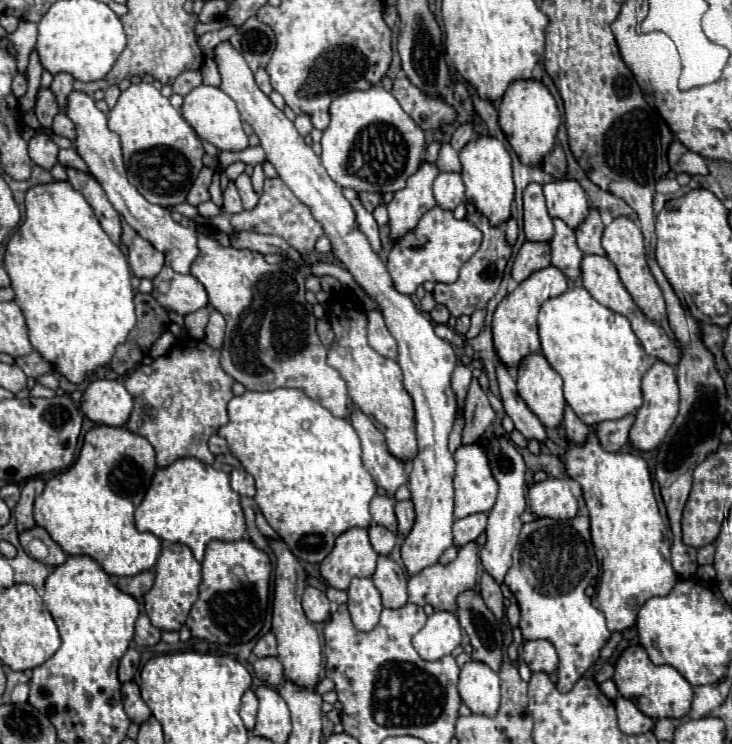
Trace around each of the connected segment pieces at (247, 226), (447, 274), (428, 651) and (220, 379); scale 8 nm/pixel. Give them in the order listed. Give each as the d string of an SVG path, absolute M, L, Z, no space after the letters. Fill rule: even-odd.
M280 177L266 179L264 191L260 195L260 203L250 211L242 211L242 213L232 215L230 221L238 231L254 231L254 233L278 235L278 237L286 239L286 243L290 243L290 247L294 247L300 255L312 253L316 239L320 235L324 235L320 223L312 217L310 209L304 203L298 201L298 197L284 185L284 181Z
M436 205L420 217L412 231L394 243L388 255L388 273L392 275L396 289L406 295L412 295L424 281L454 283L454 279L458 279L460 267L478 251L480 243L482 231L478 231L474 223L468 219L456 219L452 211Z
M434 611L426 625L414 635L412 643L418 655L426 661L436 661L450 655L462 641L462 629L454 613Z
M186 337L184 349L176 343L166 355L154 359L150 365L140 365L126 377L124 387L134 397L134 409L126 427L152 443L158 467L168 467L182 457L196 457L208 465L214 463L208 439L228 423L226 405L234 397L234 379L220 367L218 357L218 349L200 339Z

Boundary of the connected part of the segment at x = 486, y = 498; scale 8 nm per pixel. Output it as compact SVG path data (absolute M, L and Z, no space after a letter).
M476 439L470 445L460 445L454 451L456 461L456 475L454 475L454 489L456 489L456 505L454 505L454 517L462 519L472 513L488 513L496 503L498 483L490 471L490 459L486 459L486 449L482 447L482 441Z

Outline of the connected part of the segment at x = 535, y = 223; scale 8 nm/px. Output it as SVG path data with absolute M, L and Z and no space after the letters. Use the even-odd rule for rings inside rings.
M530 183L524 189L524 233L530 241L550 241L554 233L540 183Z

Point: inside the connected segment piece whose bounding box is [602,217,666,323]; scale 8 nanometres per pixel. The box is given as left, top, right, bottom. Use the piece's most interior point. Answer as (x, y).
(622, 241)

